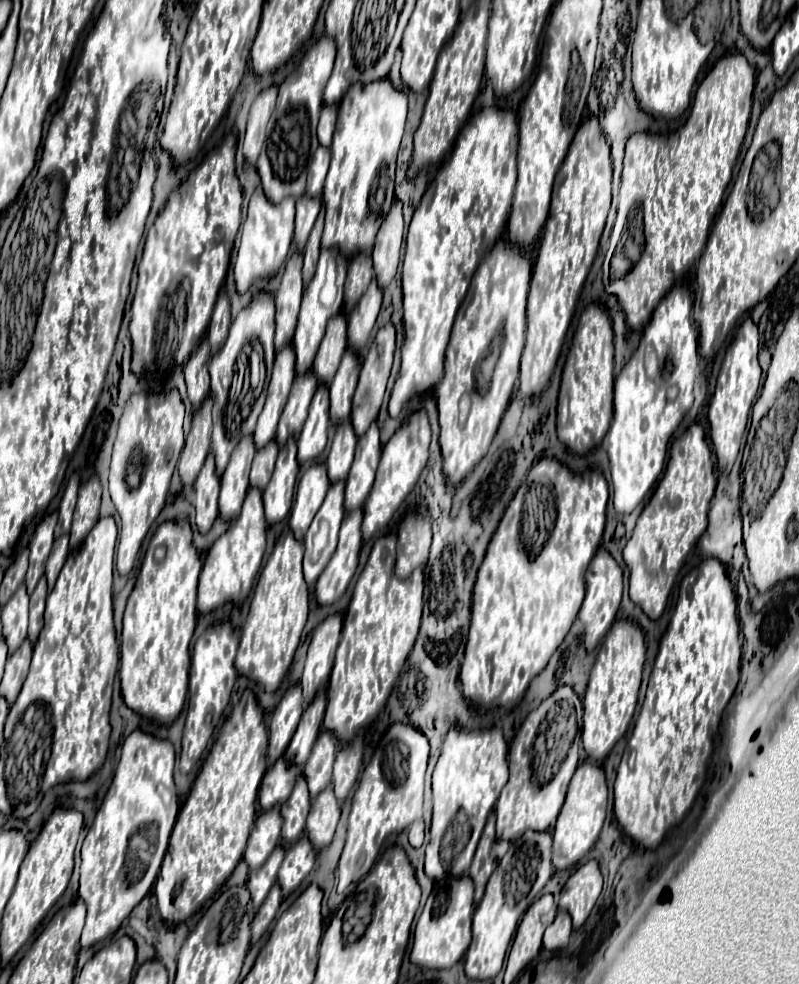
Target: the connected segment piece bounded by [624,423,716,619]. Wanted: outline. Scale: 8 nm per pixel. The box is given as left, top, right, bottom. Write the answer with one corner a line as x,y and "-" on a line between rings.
694,423
672,443
668,467
624,547
624,561
630,567
630,599
638,603
650,619
662,615
684,557
706,531
706,517
714,489
716,469
712,451
704,429

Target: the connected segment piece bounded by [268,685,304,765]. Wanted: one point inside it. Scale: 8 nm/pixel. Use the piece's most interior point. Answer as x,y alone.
285,717

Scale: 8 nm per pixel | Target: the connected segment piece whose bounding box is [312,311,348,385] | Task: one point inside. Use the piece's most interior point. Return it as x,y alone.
328,357

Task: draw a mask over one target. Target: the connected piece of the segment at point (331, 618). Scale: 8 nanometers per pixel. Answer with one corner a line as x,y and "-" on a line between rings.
338,613
328,615
316,629
308,647
308,657
304,663
304,673
300,679
300,687
304,691
304,705
312,701
318,689
328,683
332,665
334,665
334,651
340,639
342,617

